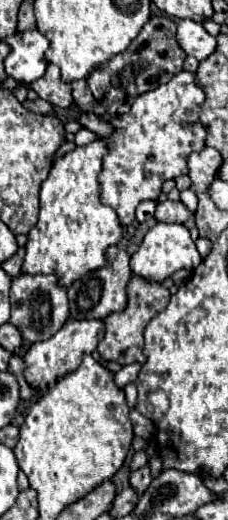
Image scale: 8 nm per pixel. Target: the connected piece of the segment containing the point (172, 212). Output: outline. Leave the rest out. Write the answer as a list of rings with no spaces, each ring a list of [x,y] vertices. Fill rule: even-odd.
[[[163,201],[155,209],[155,219],[163,223],[185,223],[189,219],[189,211],[181,201]]]

